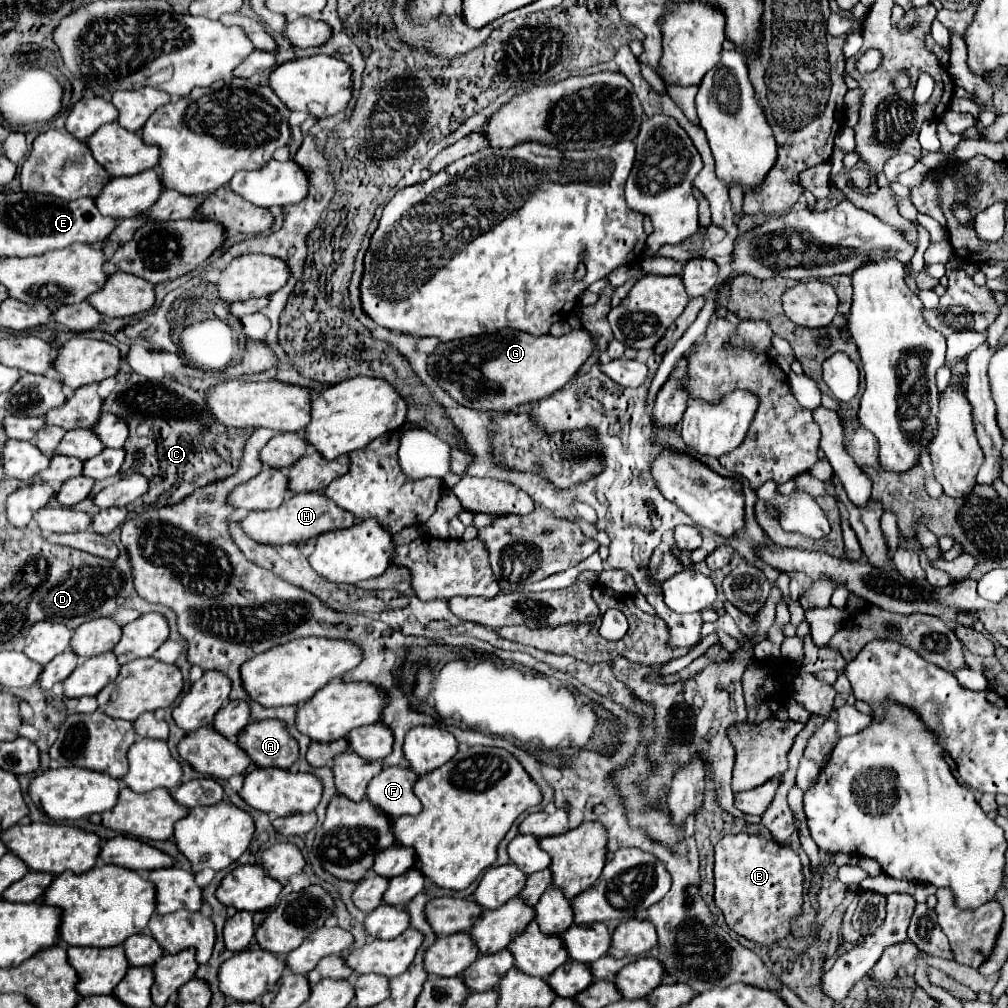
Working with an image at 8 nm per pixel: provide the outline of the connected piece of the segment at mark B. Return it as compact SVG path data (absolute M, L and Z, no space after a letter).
M738 833L722 837L714 851L714 901L732 931L770 945L790 931L790 919L800 913L804 875L800 857L776 841Z

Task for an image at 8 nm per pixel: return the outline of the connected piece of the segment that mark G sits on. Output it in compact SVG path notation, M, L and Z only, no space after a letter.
M572 329L566 335L530 335L526 331L498 331L440 343L428 357L428 373L434 381L466 407L508 411L538 401L564 387L594 353L590 331Z

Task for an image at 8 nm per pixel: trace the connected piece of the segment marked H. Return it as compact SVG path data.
M312 491L312 493L290 495L290 499L286 499L278 509L250 511L248 517L242 521L242 529L258 543L284 545L284 543L308 541L322 533L350 527L352 523L354 523L354 515L350 515L346 509L340 509L336 503L330 503L324 493Z

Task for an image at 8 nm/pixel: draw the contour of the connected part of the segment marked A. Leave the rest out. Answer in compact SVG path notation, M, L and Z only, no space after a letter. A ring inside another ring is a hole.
M278 719L248 723L238 733L238 745L258 767L288 769L298 761L298 741L290 735L286 723Z

